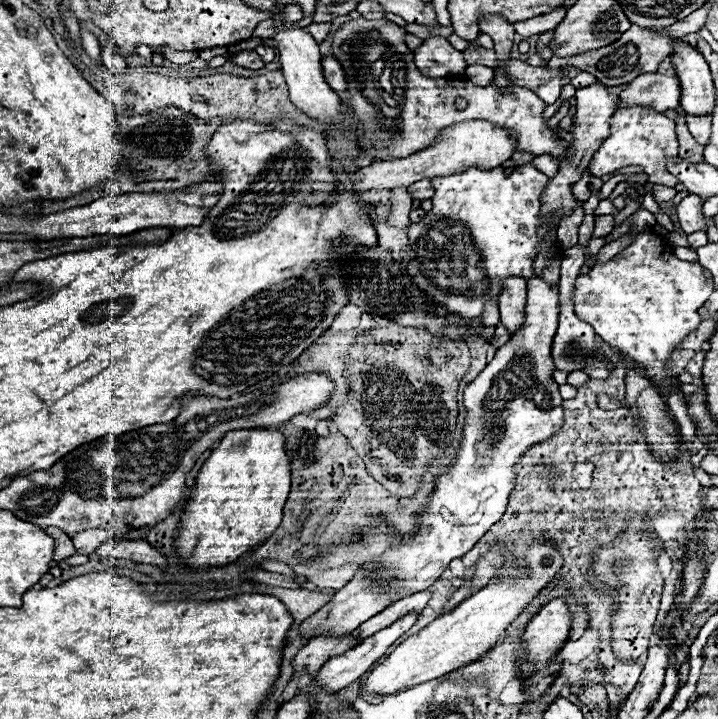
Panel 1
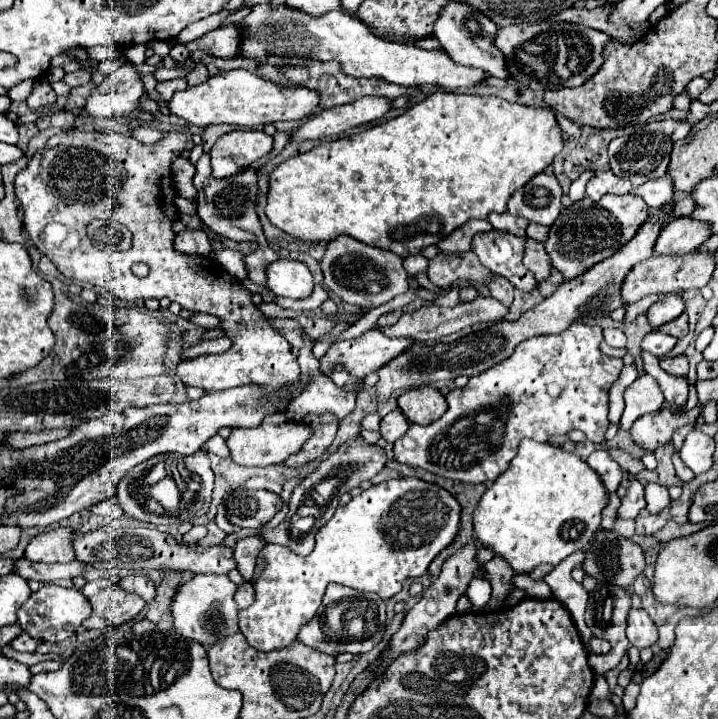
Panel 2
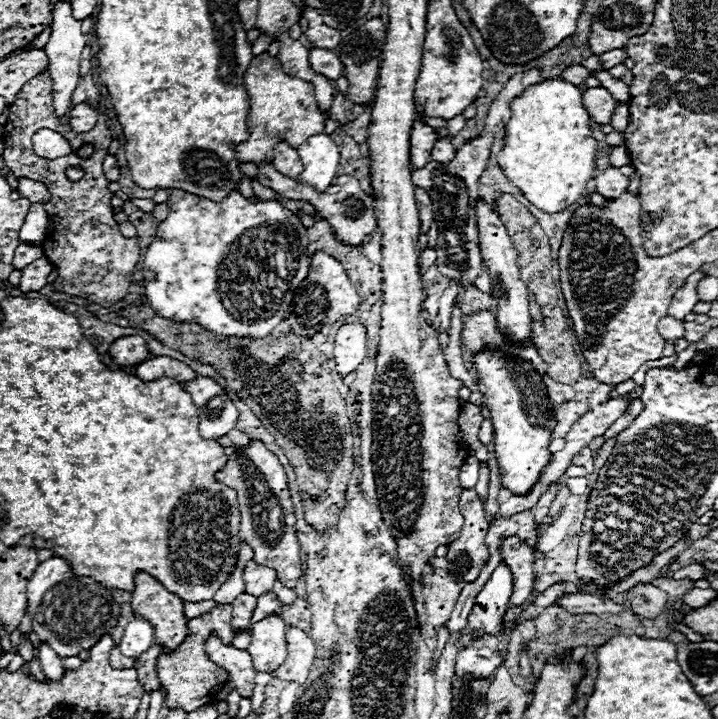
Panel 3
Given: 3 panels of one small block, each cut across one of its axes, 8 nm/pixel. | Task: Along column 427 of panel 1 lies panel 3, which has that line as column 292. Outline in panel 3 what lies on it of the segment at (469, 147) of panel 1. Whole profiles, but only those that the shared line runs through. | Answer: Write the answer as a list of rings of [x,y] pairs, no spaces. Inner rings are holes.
[[[286,142],[276,144],[272,164],[280,174],[284,174],[288,178],[296,178],[302,172],[302,162],[298,158],[298,152],[294,148],[290,148]]]

